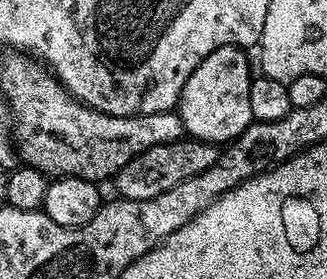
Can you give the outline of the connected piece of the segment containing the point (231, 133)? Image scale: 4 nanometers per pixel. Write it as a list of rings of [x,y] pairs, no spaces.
[[[237,46],[218,48],[198,65],[190,84],[182,88],[176,110],[185,133],[195,141],[228,144],[253,122],[249,100],[252,72],[245,54],[247,53]]]

